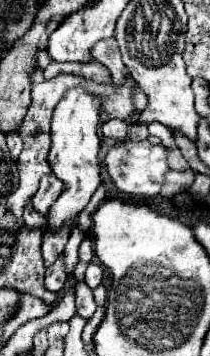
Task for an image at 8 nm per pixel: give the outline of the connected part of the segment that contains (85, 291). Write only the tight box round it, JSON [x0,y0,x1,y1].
[74,281,96,319]

